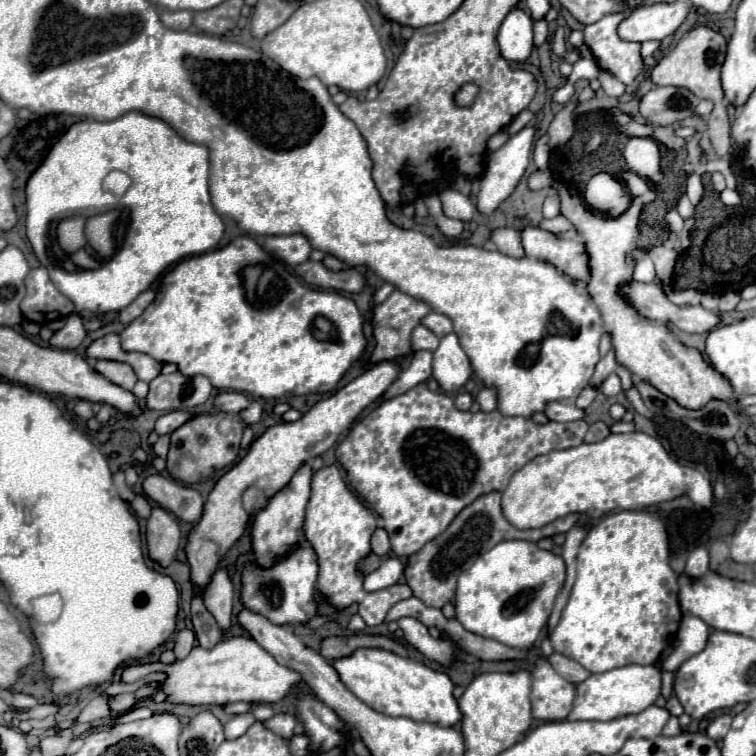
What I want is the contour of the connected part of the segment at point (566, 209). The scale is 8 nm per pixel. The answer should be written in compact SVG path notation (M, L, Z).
M621 172L617 176L629 188L633 202L631 202L629 210L615 220L609 220L609 218L595 214L589 208L581 206L581 200L577 194L571 194L565 186L559 186L561 200L563 200L561 214L565 214L573 222L573 226L579 230L579 234L585 238L585 246L587 246L587 252L591 258L591 262L589 262L591 280L589 280L587 290L603 314L605 330L611 332L617 362L627 366L633 374L641 376L641 380L649 380L657 390L671 396L685 408L701 408L711 398L735 402L729 382L719 372L715 372L715 368L709 362L705 362L703 356L695 348L685 348L683 344L673 340L673 336L669 334L669 330L665 326L649 324L617 294L617 286L621 282L629 280L633 274L633 266L625 264L625 254L633 248L633 244L637 240L639 214L647 202L655 200L655 194L657 194L657 188L653 184L649 184L645 178L637 176L635 172Z

